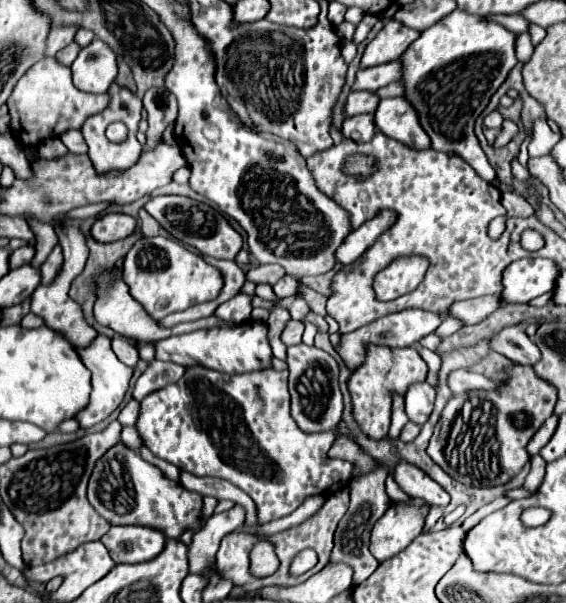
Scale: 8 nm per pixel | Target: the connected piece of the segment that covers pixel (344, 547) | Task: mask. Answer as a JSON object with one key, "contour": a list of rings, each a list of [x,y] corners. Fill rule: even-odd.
{"contour":[[[380,465],[374,473],[366,473],[366,477],[360,477],[350,483],[350,509],[342,517],[338,529],[336,529],[336,539],[334,539],[334,551],[330,557],[330,563],[346,563],[354,569],[354,583],[364,581],[374,573],[378,567],[376,557],[370,553],[370,533],[372,525],[386,513],[390,507],[390,497],[384,489],[384,481],[388,477],[388,467]],[[350,555],[350,557],[348,557]]]}

